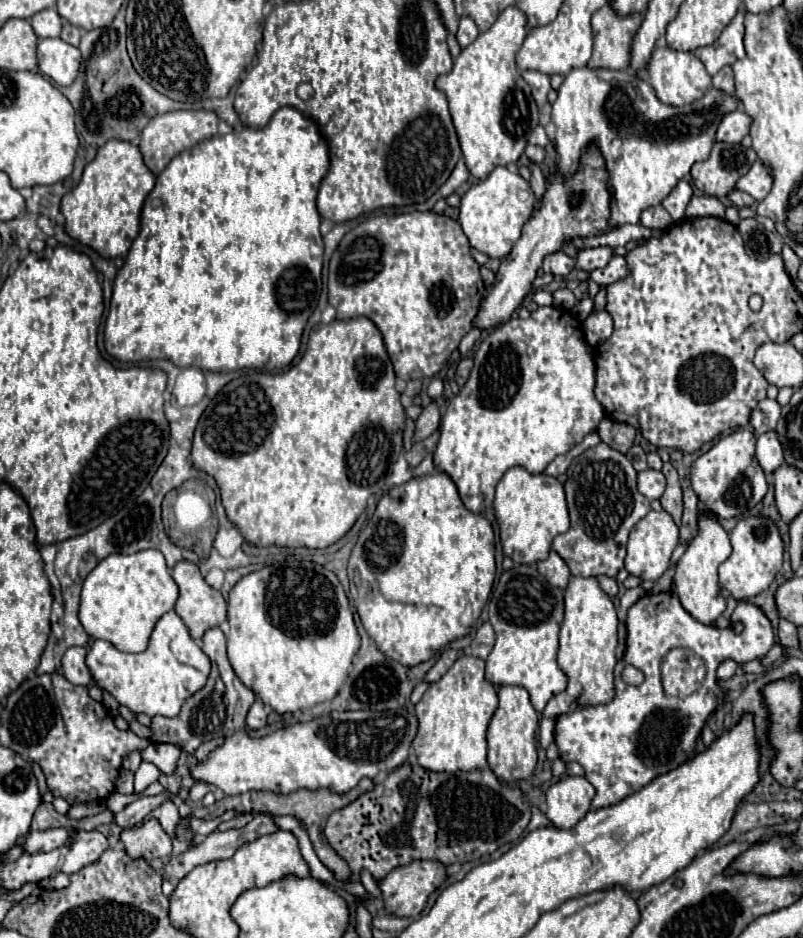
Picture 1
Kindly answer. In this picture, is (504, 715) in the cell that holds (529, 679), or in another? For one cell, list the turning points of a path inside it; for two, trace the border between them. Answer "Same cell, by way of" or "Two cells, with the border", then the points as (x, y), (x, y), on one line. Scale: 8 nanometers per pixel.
Two cells, with the border (498, 689), (502, 688), (503, 686), (510, 685), (522, 686), (529, 693), (531, 704), (533, 704), (535, 710), (539, 714), (541, 714)

